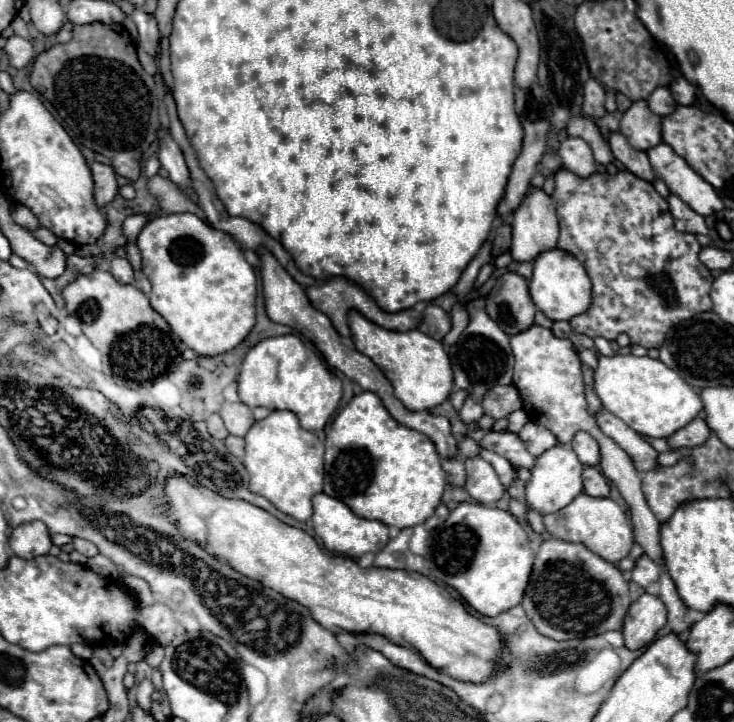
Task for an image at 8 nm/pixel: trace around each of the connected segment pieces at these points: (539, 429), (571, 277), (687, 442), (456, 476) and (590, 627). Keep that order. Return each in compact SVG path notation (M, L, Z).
M529 421L519 431L519 437L533 457L539 457L541 453L545 453L547 449L551 449L559 443L557 437L553 433L549 433L549 429L545 429L543 425L537 425L537 421Z
M549 249L539 253L533 261L533 277L529 279L529 295L539 311L545 313L551 321L569 321L571 317L585 313L591 305L591 281L583 269L583 265L561 249Z
M697 417L689 425L677 429L677 433L669 435L667 445L671 449L683 449L683 447L691 449L691 447L697 447L697 445L705 443L707 437L709 437L709 427L701 417Z
M443 459L443 471L447 473L449 485L465 485L465 465L459 459Z
M545 539L537 551L533 573L529 579L529 585L525 589L523 601L521 601L525 613L533 621L535 629L551 639L565 641L565 639L583 639L593 637L599 633L605 633L609 629L621 629L623 617L631 605L629 599L629 583L623 579L621 571L599 557L597 553L589 551L581 543L569 543L561 539Z

